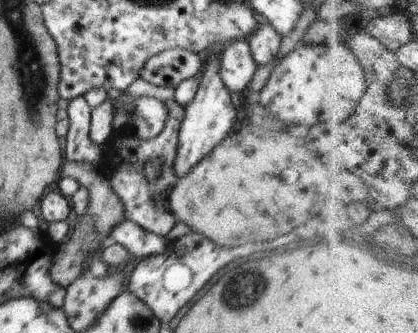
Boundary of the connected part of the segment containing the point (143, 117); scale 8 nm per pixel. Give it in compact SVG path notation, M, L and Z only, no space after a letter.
M140 96L136 100L136 114L131 119L130 128L142 140L156 138L168 120L168 110L164 102L154 97Z

